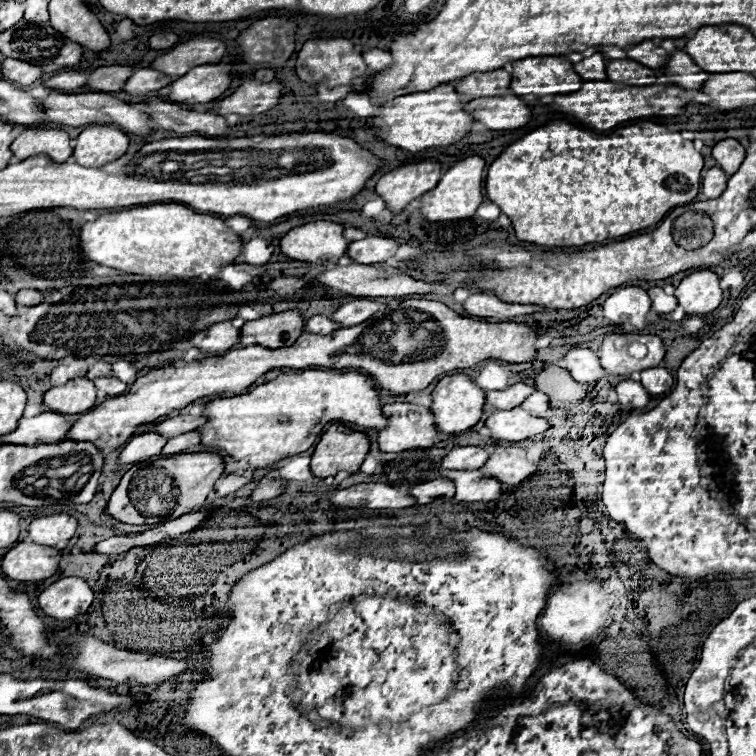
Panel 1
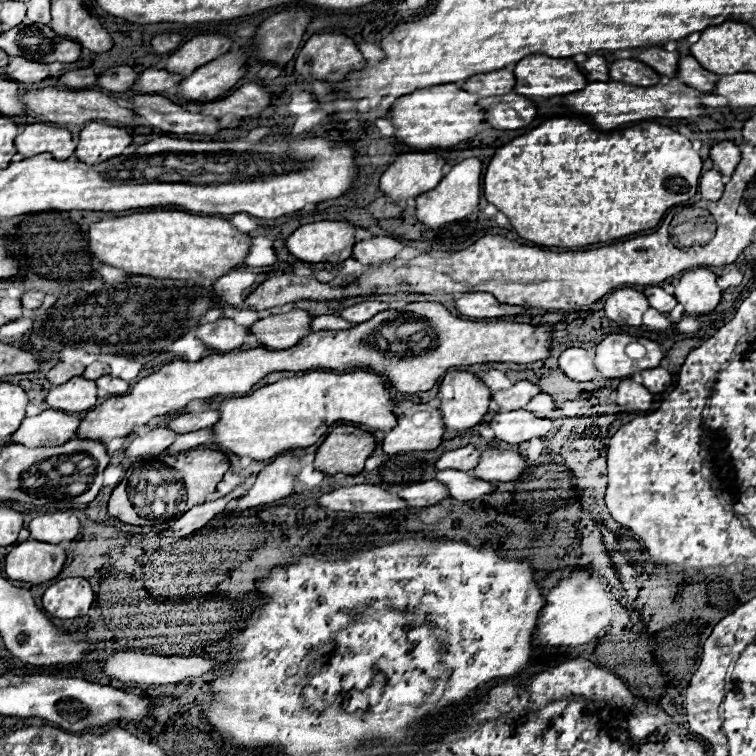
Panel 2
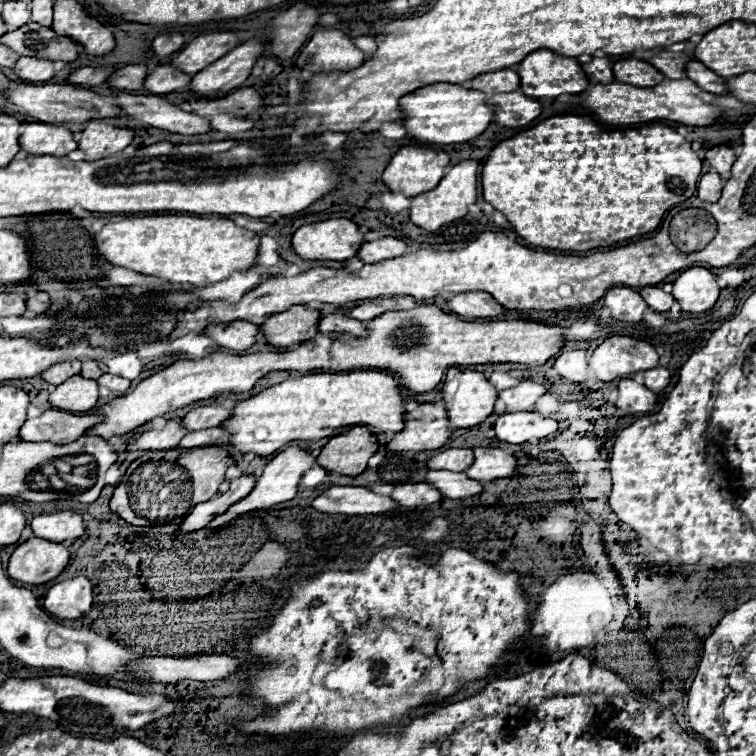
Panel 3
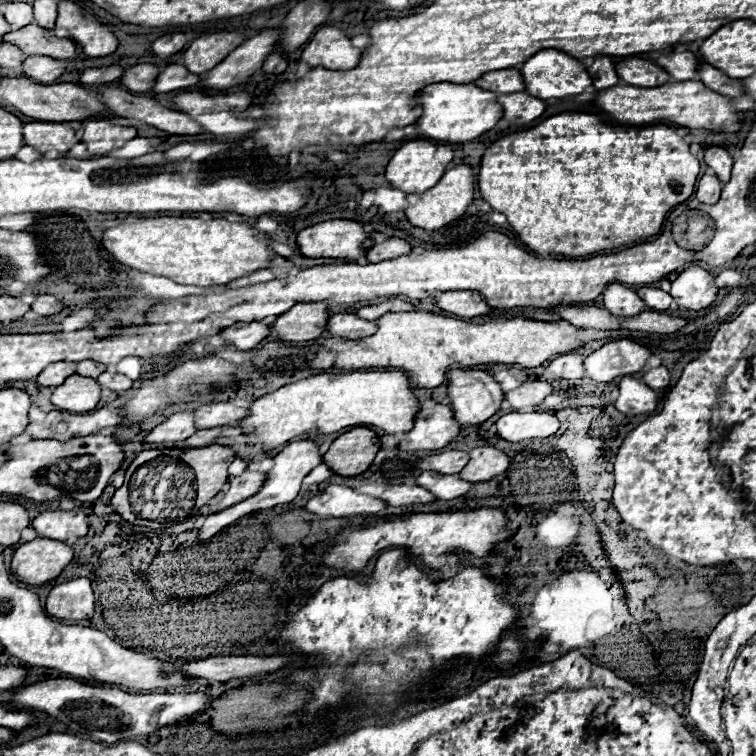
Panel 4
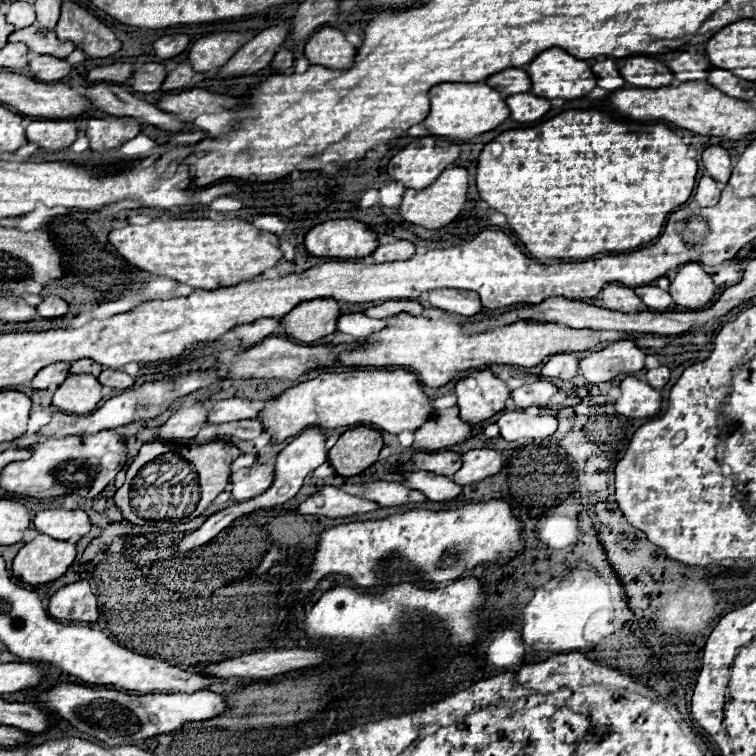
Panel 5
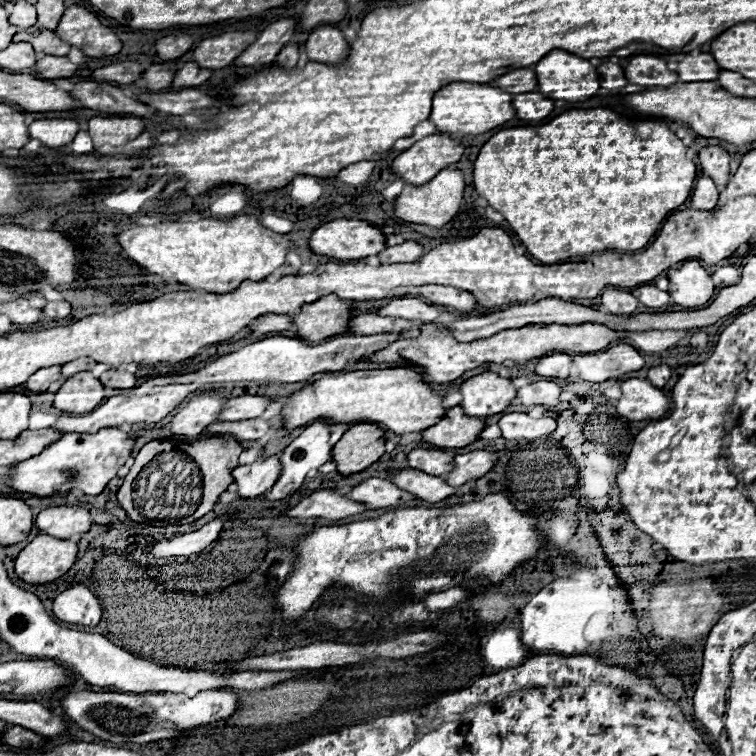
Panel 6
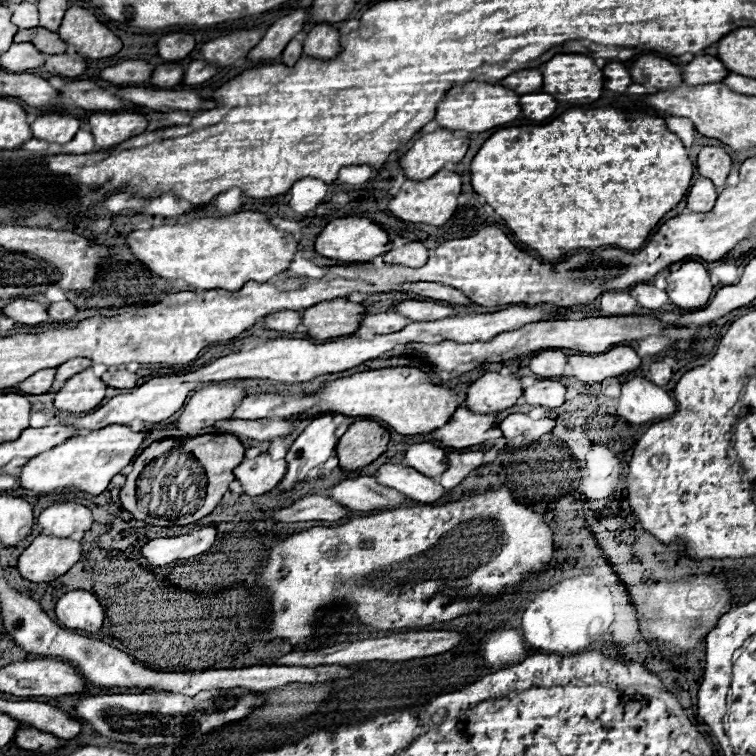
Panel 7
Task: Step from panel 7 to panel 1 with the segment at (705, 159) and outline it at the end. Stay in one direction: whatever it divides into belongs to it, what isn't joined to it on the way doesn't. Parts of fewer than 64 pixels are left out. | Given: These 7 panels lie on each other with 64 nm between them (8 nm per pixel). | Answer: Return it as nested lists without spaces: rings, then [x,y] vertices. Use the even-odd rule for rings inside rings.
[[[726,138],[720,140],[714,148],[712,148],[712,156],[718,162],[718,166],[726,172],[726,174],[734,174],[734,170],[738,170],[738,166],[742,164],[742,158],[746,154],[746,148],[734,140],[734,138]]]

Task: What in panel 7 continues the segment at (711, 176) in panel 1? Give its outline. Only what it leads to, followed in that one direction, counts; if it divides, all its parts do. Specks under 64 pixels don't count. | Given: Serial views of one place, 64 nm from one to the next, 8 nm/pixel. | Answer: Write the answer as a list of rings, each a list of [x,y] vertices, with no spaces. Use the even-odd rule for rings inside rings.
[[[700,178],[690,188],[686,196],[686,204],[688,204],[688,210],[692,212],[710,212],[714,208],[716,198],[718,198],[716,186],[708,178]]]

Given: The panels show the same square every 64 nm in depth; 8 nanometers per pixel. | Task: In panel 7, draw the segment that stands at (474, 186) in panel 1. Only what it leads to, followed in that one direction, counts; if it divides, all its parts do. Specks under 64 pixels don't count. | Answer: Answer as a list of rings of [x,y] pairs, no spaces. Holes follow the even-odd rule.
[[[440,170],[438,174],[434,174],[432,178],[428,180],[422,180],[422,182],[412,182],[412,180],[406,180],[400,188],[400,192],[390,200],[388,208],[390,212],[400,218],[400,220],[406,220],[406,222],[422,222],[422,224],[432,224],[432,226],[442,226],[446,224],[452,214],[456,212],[456,206],[458,206],[458,194],[462,190],[462,178],[458,172],[452,172],[452,170]]]

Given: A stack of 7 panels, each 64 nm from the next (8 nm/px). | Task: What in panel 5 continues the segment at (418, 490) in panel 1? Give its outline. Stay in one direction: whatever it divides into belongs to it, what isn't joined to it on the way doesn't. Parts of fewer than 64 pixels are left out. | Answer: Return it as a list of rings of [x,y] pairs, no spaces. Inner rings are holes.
[[[372,482],[362,496],[378,502],[380,506],[402,506],[408,502],[426,502],[426,496],[422,492],[410,490],[398,482]]]

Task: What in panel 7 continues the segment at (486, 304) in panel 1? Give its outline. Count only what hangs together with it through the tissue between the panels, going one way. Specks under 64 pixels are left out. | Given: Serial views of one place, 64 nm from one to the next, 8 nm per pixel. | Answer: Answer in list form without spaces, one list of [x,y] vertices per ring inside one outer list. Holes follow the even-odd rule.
[[[416,282],[416,284],[406,286],[406,290],[418,294],[420,298],[428,298],[434,302],[448,302],[448,304],[460,304],[460,306],[470,304],[466,294],[462,294],[460,290],[454,290],[450,286],[442,286],[436,282]]]

